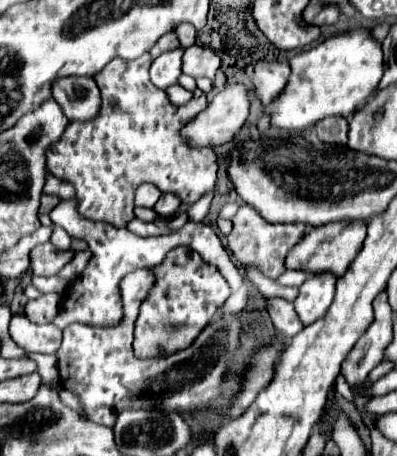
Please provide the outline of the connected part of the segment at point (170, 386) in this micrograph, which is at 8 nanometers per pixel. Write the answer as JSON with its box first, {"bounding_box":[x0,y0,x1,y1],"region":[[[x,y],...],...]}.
{"bounding_box":[57,269,241,427],"region":[[[137,269],[121,281],[121,301],[125,301],[125,315],[115,327],[69,325],[63,329],[63,343],[57,353],[61,385],[71,391],[83,405],[87,419],[113,427],[117,413],[123,409],[167,409],[193,411],[217,397],[223,389],[223,373],[227,359],[233,355],[241,321],[237,315],[223,317],[217,313],[217,323],[205,327],[189,349],[165,359],[137,359],[133,353],[133,323],[139,313],[143,297],[153,285],[151,269]]]}

